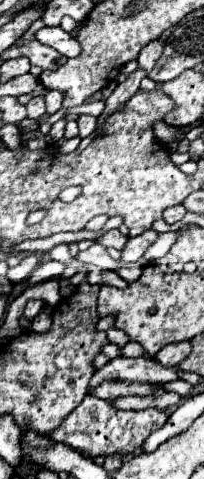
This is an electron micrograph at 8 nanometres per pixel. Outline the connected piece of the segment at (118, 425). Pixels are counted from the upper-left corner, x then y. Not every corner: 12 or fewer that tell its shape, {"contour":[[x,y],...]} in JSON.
{"contour":[[88,394],[54,434],[92,458],[134,454],[166,424]]}

